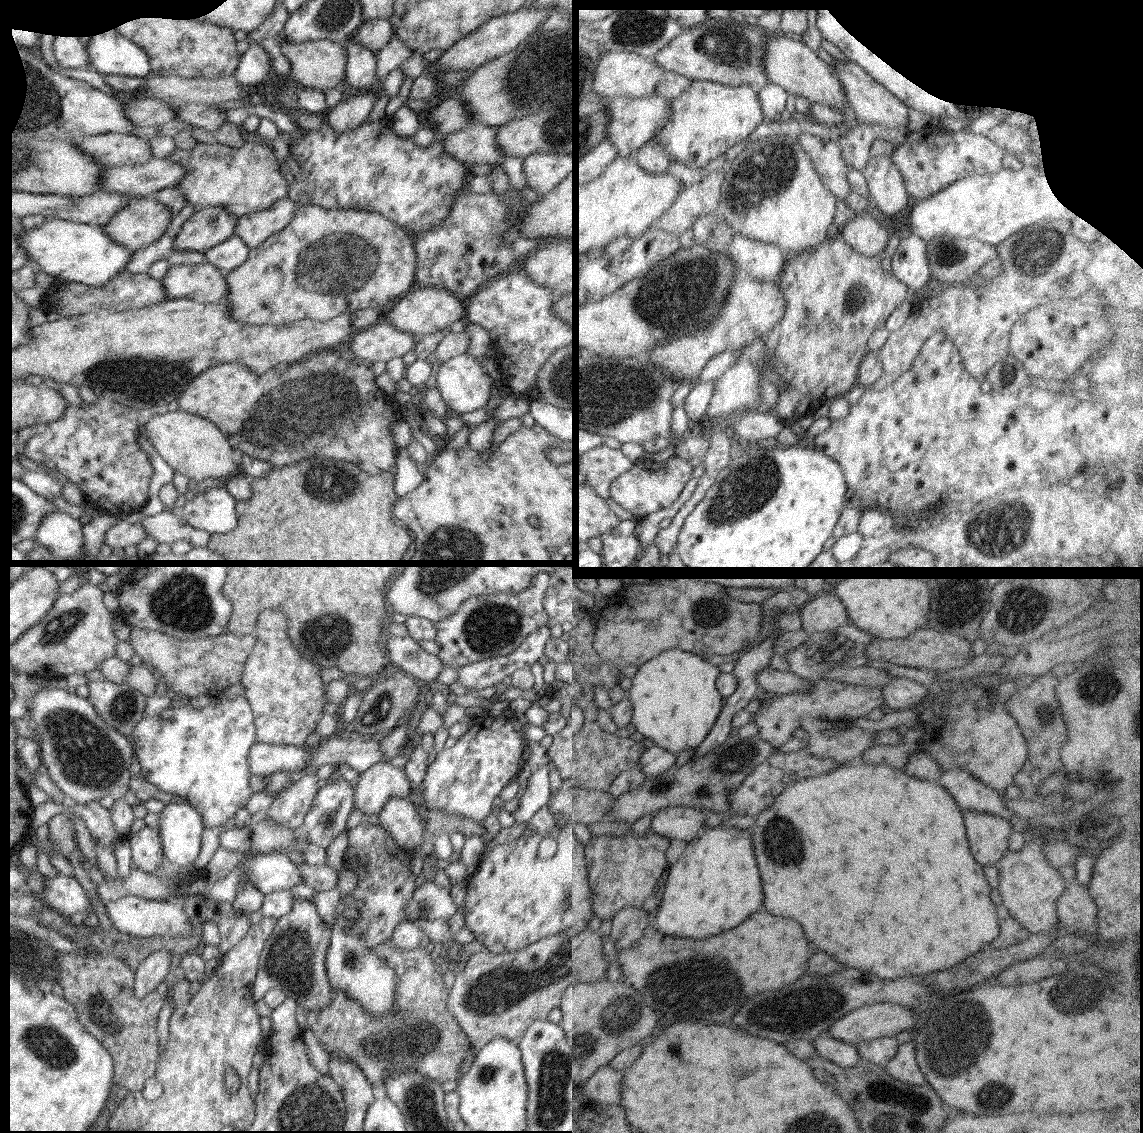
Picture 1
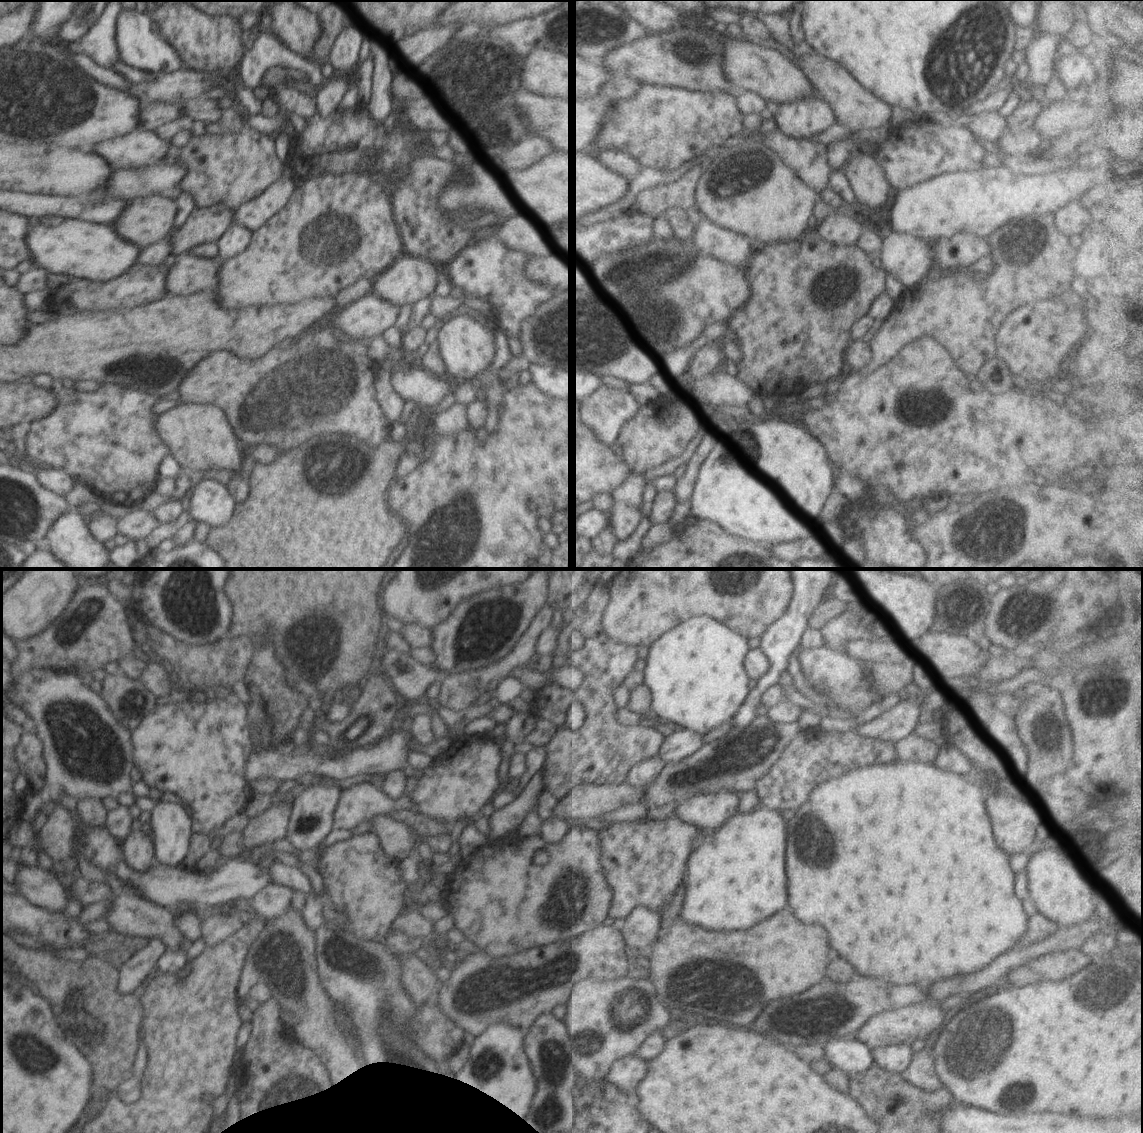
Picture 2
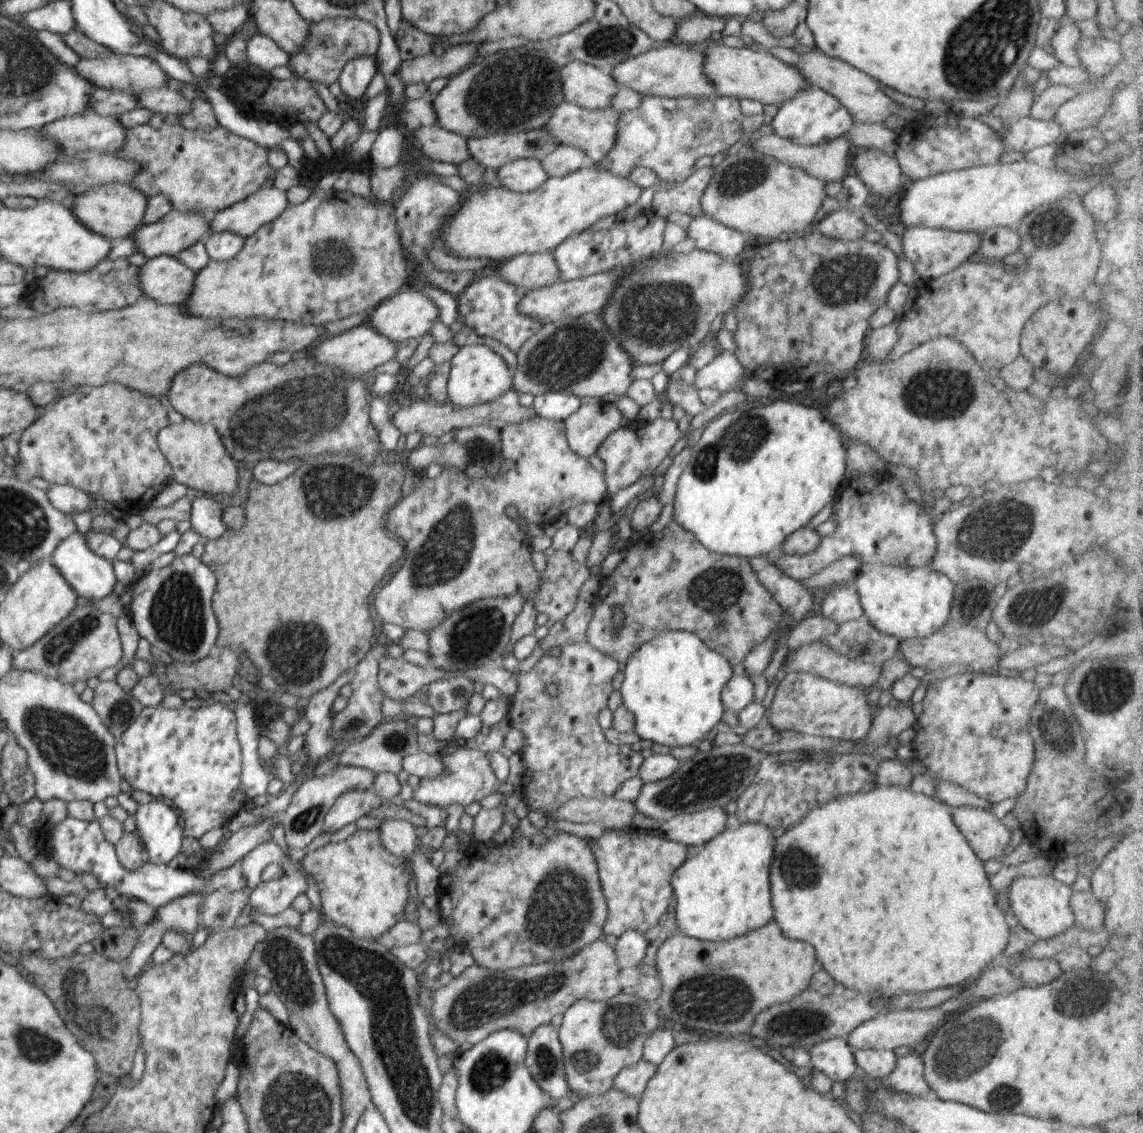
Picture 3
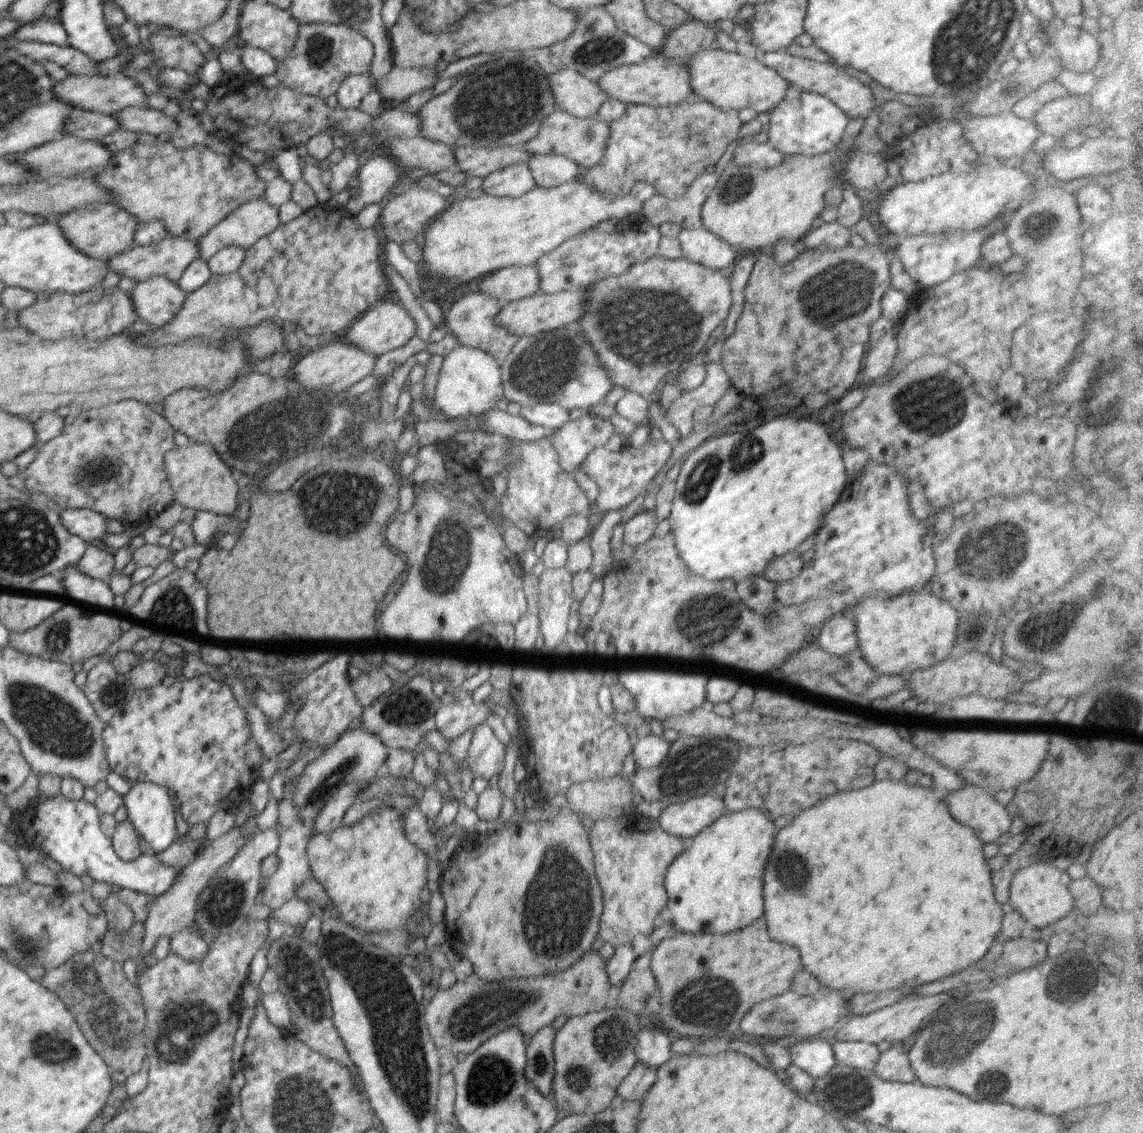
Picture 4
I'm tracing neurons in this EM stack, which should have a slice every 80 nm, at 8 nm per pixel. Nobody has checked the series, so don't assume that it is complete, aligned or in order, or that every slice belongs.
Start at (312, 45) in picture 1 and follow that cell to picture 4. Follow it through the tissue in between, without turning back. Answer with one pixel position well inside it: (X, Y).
(261, 24)

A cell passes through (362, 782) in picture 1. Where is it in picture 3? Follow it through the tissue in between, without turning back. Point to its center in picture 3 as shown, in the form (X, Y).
(355, 804)

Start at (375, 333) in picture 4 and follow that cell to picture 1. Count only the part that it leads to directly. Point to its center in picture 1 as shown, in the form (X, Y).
(425, 311)

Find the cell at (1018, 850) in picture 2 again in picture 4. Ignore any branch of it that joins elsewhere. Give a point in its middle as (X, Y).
(989, 819)

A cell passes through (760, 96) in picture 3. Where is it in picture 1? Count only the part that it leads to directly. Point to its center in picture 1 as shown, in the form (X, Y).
(798, 68)

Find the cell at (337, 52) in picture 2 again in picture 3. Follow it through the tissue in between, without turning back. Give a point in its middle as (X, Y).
(357, 75)

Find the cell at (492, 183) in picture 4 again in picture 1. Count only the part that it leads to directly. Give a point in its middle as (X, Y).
(545, 172)

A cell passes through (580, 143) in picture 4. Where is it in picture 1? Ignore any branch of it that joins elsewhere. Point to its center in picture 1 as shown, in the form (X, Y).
(633, 122)

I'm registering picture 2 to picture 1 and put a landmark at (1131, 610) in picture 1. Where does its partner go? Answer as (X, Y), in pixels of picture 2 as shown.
(1135, 610)

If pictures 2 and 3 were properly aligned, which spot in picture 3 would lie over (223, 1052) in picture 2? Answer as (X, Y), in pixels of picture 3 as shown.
(225, 1045)

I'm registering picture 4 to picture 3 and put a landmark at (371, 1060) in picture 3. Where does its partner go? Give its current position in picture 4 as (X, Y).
(376, 1067)

